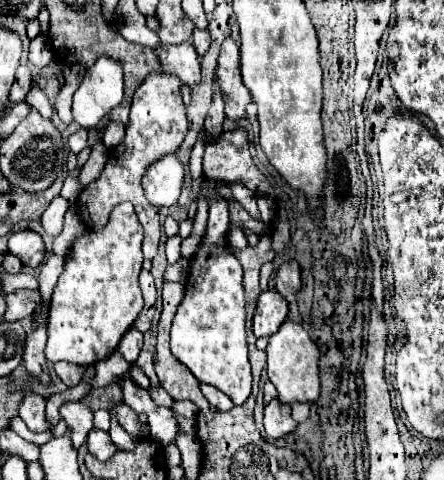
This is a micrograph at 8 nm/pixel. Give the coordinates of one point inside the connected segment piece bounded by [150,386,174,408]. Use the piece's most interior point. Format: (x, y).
(158, 395)

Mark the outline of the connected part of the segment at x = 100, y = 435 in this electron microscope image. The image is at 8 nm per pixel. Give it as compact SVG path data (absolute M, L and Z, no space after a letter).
M92 430L90 436L88 436L88 452L92 456L96 456L100 462L106 462L114 456L118 448L114 446L112 438L108 432L102 432L102 430Z

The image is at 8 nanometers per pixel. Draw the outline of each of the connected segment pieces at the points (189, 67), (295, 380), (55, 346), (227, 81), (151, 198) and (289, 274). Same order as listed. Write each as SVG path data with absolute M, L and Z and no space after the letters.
M190 42L174 44L174 46L162 44L160 48L156 48L156 52L160 54L160 64L166 74L176 76L182 84L190 88L200 84L200 62Z
M284 322L276 334L270 336L268 348L268 378L278 390L278 398L282 404L292 402L316 402L320 396L320 380L318 380L318 358L320 350L308 336L308 332L296 322Z
M130 202L118 204L104 230L92 232L88 230L80 240L74 242L70 254L66 256L66 268L58 278L54 294L50 298L50 312L48 312L48 344L46 344L46 358L50 362L72 362L80 366L88 366L100 360L106 360L116 348L126 330L136 320L138 312L142 310L144 300L138 288L138 274L142 270L142 244L144 232L138 224L136 212Z
M228 36L222 44L218 68L216 68L216 80L222 88L226 116L242 118L246 114L246 104L252 100L252 96L250 96L250 90L242 84L238 42L234 40L234 36Z
M162 156L160 160L152 162L142 176L142 186L146 200L154 206L174 206L180 196L180 188L184 182L182 164L172 156Z
M296 260L282 262L274 276L274 288L286 298L290 294L296 294L302 288L302 274L300 264Z

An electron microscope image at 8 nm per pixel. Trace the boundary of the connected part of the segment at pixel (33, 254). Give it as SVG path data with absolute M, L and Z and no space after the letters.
M20 230L10 236L8 250L14 252L24 266L36 268L44 260L44 242L42 236L34 230Z

